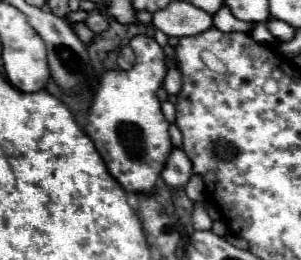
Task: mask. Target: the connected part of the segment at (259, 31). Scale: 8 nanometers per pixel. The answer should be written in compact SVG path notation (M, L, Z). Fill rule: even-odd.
M256 25L256 29L252 29L252 39L254 41L258 41L258 43L272 43L272 45L276 45L278 41L268 33L268 29L264 29L262 25Z

